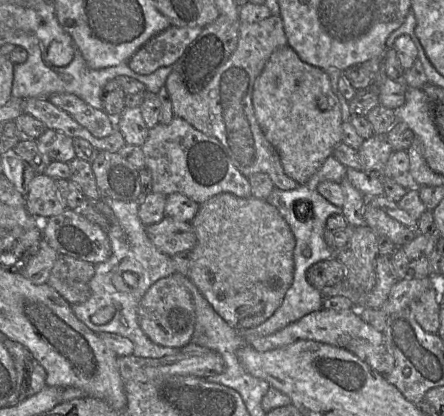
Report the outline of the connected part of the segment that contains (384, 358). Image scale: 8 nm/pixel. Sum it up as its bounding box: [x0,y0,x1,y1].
[246,308,395,374]

